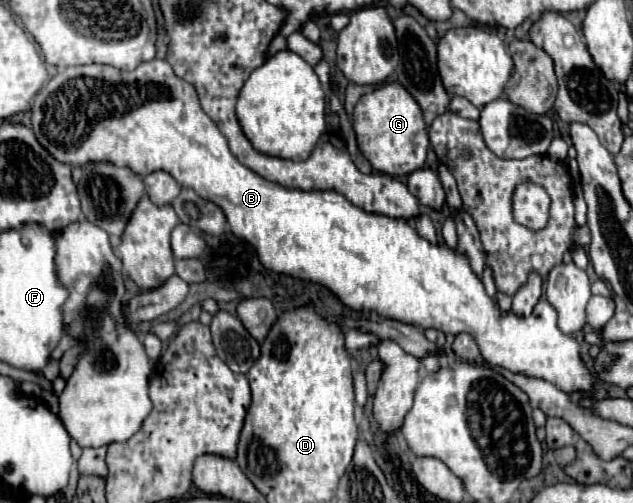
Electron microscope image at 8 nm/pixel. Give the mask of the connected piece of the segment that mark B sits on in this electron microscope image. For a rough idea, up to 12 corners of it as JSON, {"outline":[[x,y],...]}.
{"outline":[[155,58],[59,70],[55,160],[169,172],[271,272],[469,332],[493,366],[591,390],[541,298],[501,316],[467,258],[233,156]]}

